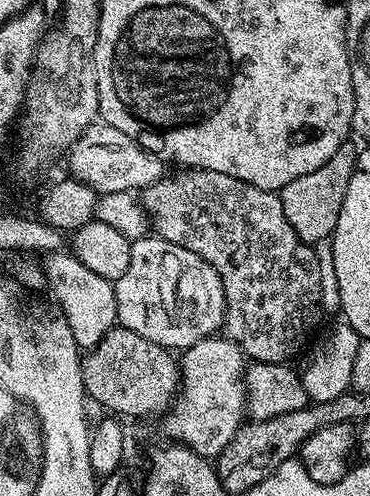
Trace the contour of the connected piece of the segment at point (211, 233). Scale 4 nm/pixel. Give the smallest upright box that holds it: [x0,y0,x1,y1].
[141,167,322,365]

